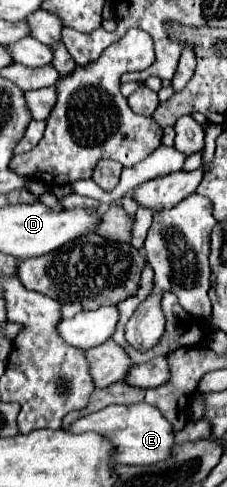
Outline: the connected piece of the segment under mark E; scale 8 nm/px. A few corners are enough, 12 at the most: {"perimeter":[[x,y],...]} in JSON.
{"perimeter":[[149,404],[107,406],[71,432],[109,438],[117,464],[173,458],[171,422]]}

